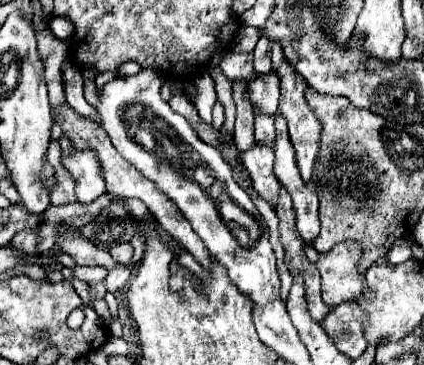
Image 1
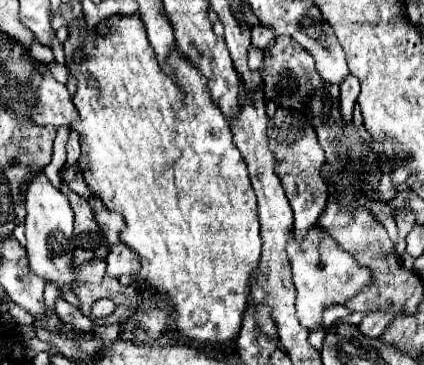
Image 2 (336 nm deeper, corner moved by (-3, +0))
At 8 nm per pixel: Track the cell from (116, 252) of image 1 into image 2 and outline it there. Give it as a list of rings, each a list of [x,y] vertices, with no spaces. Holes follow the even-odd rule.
[[[118,243],[118,245],[110,247],[110,253],[108,253],[106,261],[108,261],[106,271],[112,277],[122,277],[122,275],[136,277],[136,271],[140,271],[138,255],[130,247],[126,247],[124,243]]]

